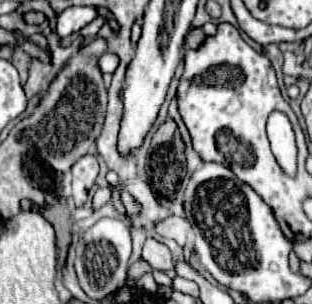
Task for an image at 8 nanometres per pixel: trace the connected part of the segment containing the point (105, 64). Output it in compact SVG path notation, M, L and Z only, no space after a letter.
M103 53L101 61L97 61L97 67L101 69L101 73L113 73L117 63L119 63L119 59L113 53Z

